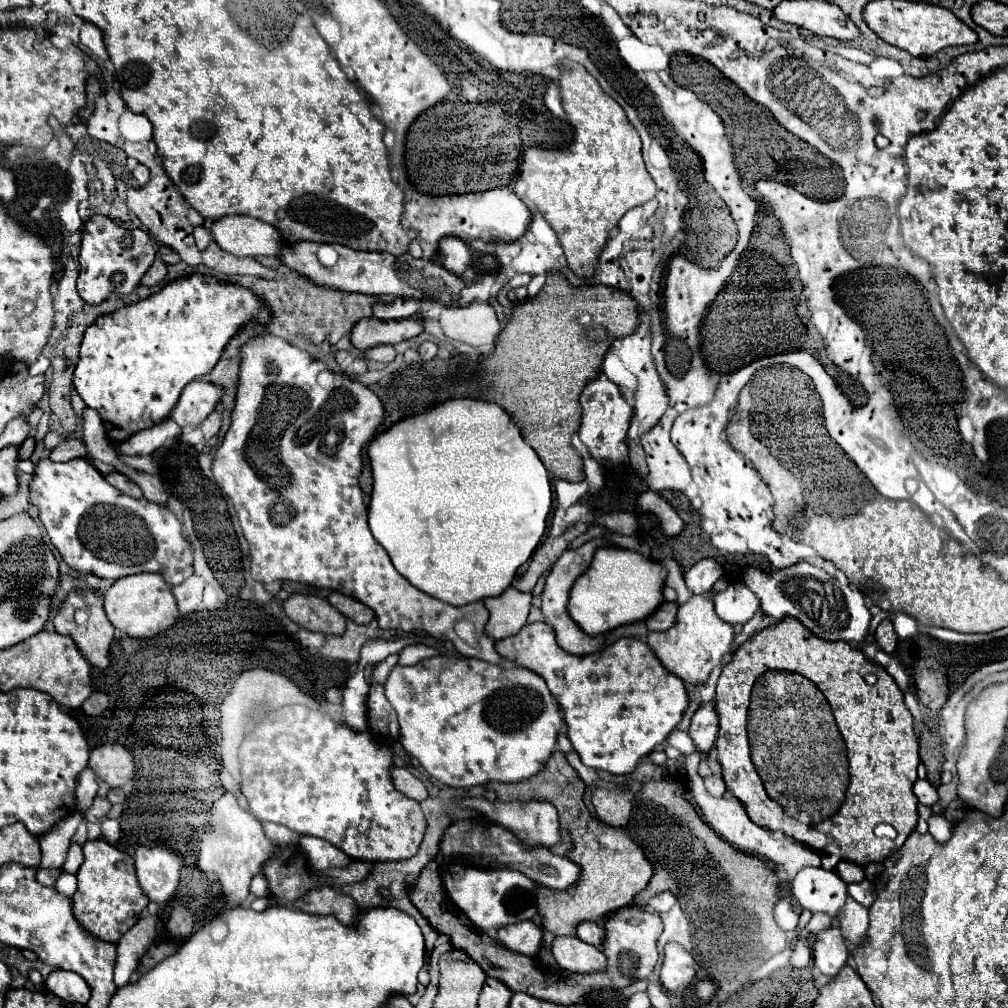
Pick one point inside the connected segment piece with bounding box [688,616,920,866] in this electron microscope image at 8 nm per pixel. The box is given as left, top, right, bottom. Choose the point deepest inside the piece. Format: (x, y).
(878, 729)

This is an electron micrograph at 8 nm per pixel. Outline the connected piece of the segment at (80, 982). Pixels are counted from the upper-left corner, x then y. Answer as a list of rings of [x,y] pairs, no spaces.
[[[54,970],[48,976],[48,980],[44,982],[44,986],[48,992],[52,992],[54,996],[58,996],[60,1000],[66,1000],[66,1002],[86,1004],[90,1000],[88,984],[84,984],[84,978],[76,976],[74,972]]]

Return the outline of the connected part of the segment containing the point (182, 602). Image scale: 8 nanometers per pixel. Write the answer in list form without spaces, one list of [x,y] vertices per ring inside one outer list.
[[[192,574],[188,580],[184,580],[178,586],[172,586],[172,594],[176,596],[178,602],[178,610],[182,614],[190,614],[198,608],[198,604],[202,602],[202,590],[204,590],[204,580],[198,578],[196,574]]]

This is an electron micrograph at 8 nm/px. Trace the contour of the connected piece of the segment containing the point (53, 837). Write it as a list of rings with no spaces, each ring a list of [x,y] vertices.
[[[74,812],[72,816],[56,824],[50,832],[38,838],[40,848],[42,848],[42,862],[38,868],[62,868],[66,854],[68,854],[72,834],[76,832],[80,822],[82,822],[82,814]]]

